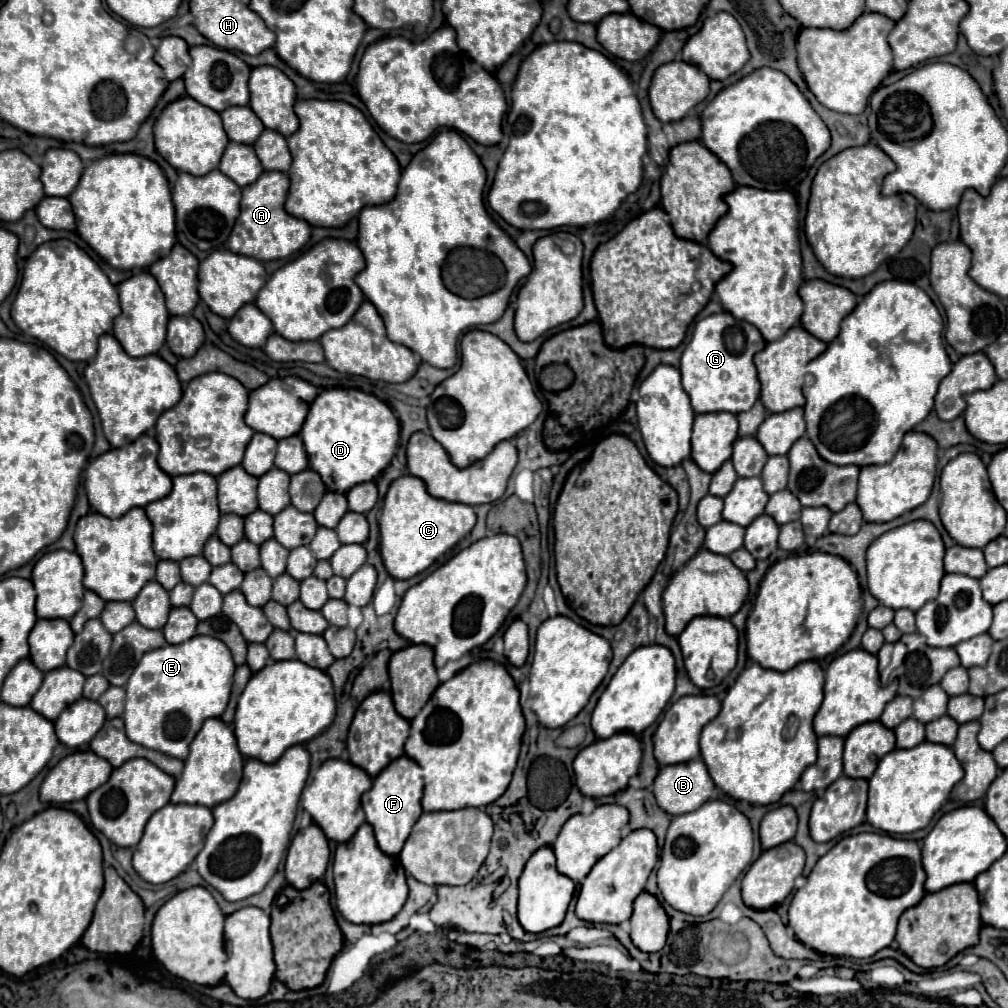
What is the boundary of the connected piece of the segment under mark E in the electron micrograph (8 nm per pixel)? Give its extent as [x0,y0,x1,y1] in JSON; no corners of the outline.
[122,635,236,759]

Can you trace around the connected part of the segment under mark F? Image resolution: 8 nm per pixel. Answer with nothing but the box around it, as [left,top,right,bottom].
[362,755,424,857]

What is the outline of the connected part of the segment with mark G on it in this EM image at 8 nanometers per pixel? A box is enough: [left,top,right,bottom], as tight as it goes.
[680,311,764,415]

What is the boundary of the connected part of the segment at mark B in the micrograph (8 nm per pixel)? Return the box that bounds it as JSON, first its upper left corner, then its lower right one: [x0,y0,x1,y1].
[654,759,714,815]

